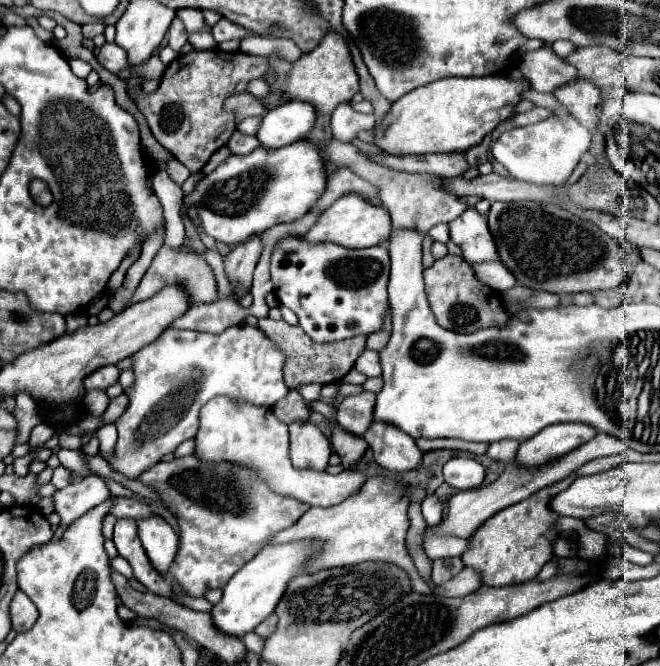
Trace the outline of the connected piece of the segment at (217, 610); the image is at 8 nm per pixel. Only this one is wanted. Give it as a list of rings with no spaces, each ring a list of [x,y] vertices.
[[[278,544],[274,548],[262,548],[222,588],[222,600],[210,610],[214,626],[222,634],[236,638],[252,632],[266,616],[274,612],[288,580],[296,574],[302,574],[302,560],[306,560],[306,556],[310,556],[310,544]]]

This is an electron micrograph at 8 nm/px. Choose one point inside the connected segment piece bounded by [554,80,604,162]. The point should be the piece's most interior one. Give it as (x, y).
(582, 100)

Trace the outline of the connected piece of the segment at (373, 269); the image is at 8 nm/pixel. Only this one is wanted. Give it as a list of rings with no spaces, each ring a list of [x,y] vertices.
[[[294,236],[282,240],[272,252],[270,272],[278,302],[298,316],[304,332],[316,342],[346,340],[358,334],[368,336],[384,326],[390,272],[390,258],[384,246],[348,250],[336,244],[302,244]]]

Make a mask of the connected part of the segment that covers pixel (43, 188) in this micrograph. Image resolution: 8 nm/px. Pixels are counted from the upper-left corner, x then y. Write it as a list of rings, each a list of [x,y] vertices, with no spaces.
[[[34,179],[30,184],[30,194],[42,206],[48,206],[53,202],[53,196],[47,184],[39,179]]]

